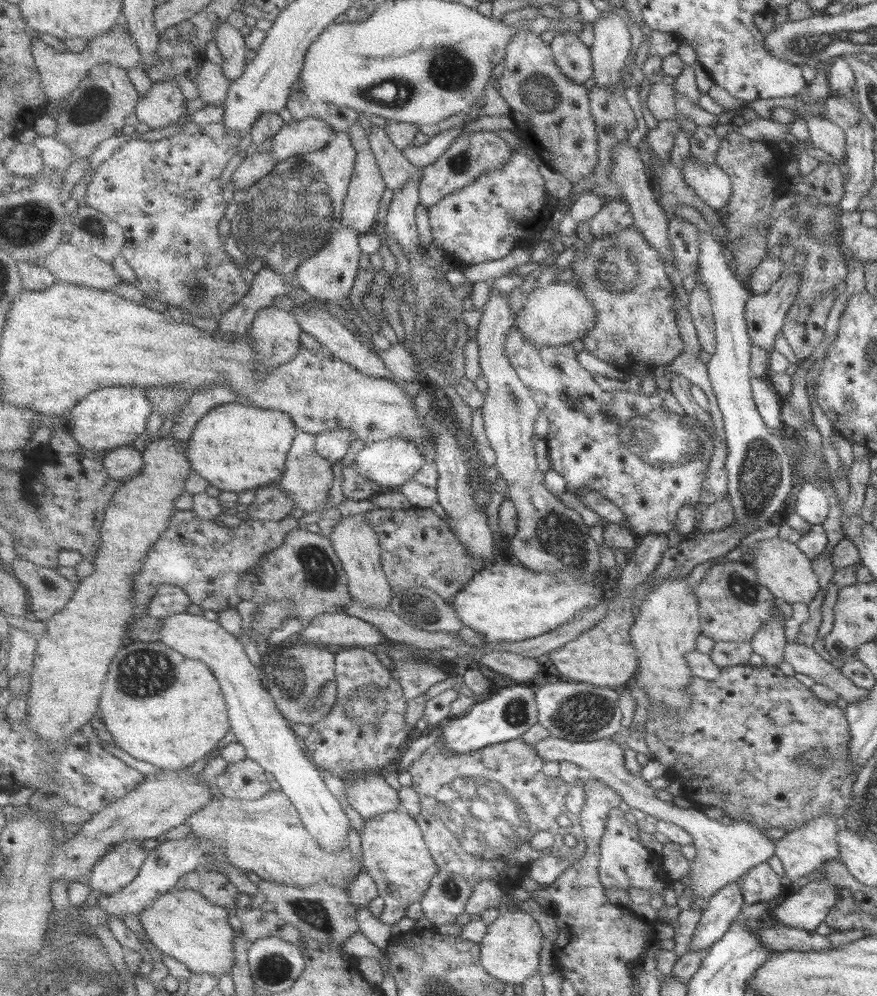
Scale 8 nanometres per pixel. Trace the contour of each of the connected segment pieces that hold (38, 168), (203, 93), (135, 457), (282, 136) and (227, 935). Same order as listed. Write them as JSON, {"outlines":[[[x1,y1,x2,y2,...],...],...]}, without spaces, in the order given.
{"outlines":[[[19,142,5,160,16,176,35,178,47,170,44,155,34,143]],[[206,61,198,76,200,99,208,106,222,106,228,101,232,84,222,65]],[[134,446,120,447,106,453,105,467,113,477,126,481,130,477,141,476,145,469,145,457]],[[318,118,285,124,283,130,275,136,271,152,280,161,322,150,336,137,330,123]],[[180,889,162,895,140,916,148,937,166,955,185,963,193,974,210,974,218,979,237,966,235,938,238,929,231,910,214,904,192,889]]]}

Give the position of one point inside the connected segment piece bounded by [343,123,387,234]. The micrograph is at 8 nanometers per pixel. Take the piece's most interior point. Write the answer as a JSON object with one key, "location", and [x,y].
{"location":[368,187]}

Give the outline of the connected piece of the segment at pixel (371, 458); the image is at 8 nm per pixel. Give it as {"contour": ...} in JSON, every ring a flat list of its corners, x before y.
{"contour":[[406,437,371,442,356,454,355,460,358,470,366,478,377,482,381,487,388,490,399,490,428,464,424,451,419,447,419,444]]}

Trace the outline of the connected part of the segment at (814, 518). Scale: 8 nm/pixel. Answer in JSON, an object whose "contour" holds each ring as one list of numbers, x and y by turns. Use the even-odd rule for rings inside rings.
{"contour":[[805,481,796,491,796,501,793,503,794,512,804,518,810,525,822,525,830,511,830,503,826,493]]}

